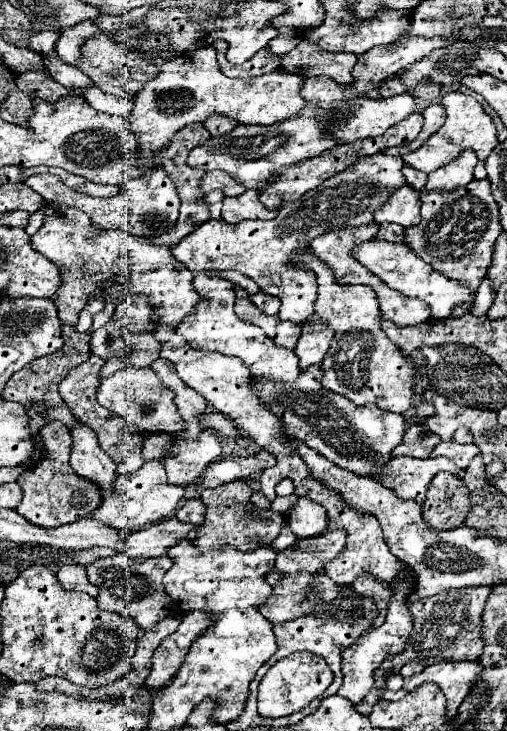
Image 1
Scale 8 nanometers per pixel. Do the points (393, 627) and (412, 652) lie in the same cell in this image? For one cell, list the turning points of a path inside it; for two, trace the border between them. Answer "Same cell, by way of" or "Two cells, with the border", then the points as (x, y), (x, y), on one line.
Two cells, with the border (384, 661), (389, 660), (395, 655), (400, 655), (405, 650), (407, 639), (413, 630), (413, 616), (408, 604)

